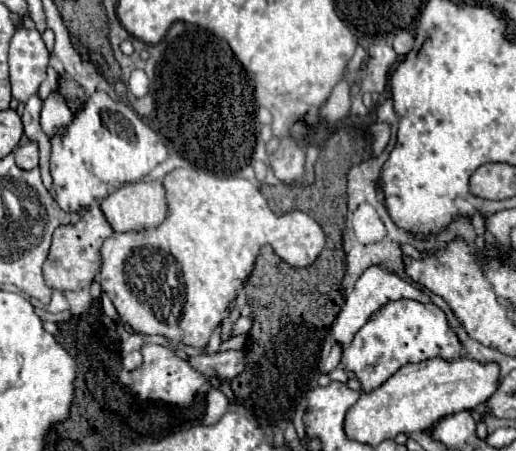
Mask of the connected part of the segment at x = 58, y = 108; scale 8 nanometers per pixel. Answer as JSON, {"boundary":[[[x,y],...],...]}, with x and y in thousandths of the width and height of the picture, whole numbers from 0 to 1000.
{"boundary":[[[109,197],[93,211],[93,220],[85,220],[81,233],[81,286],[85,295],[109,299],[112,290],[124,290],[136,277],[140,264],[140,246],[128,233],[128,220],[120,215],[120,206]]]}

